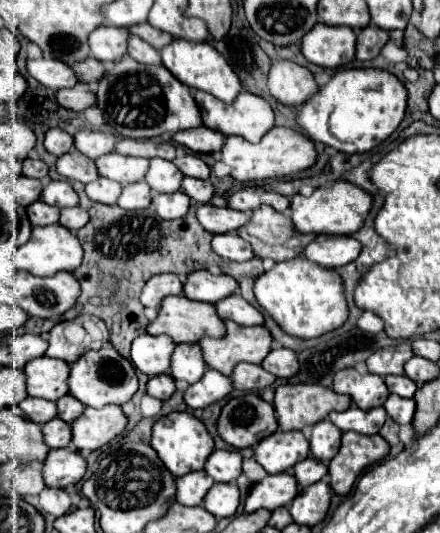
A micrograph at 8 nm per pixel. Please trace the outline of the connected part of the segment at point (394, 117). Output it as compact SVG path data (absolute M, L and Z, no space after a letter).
M338 69L324 87L320 87L308 101L298 107L296 123L312 141L320 141L348 155L364 153L382 143L400 125L406 111L406 95L406 87L394 75L382 69Z

